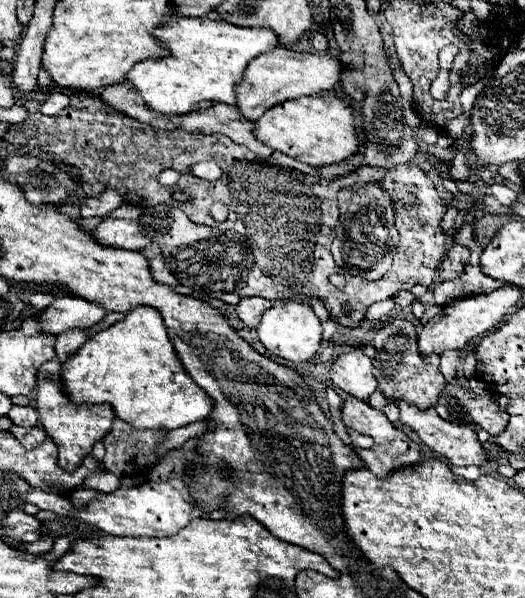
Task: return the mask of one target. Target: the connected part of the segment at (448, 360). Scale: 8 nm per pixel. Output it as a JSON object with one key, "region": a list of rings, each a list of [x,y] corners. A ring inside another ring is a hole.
{"region":[[[447,350],[442,354],[442,362],[440,362],[440,370],[444,374],[446,380],[454,380],[456,374],[458,374],[458,360],[464,358],[464,354],[456,352],[456,350]]]}

